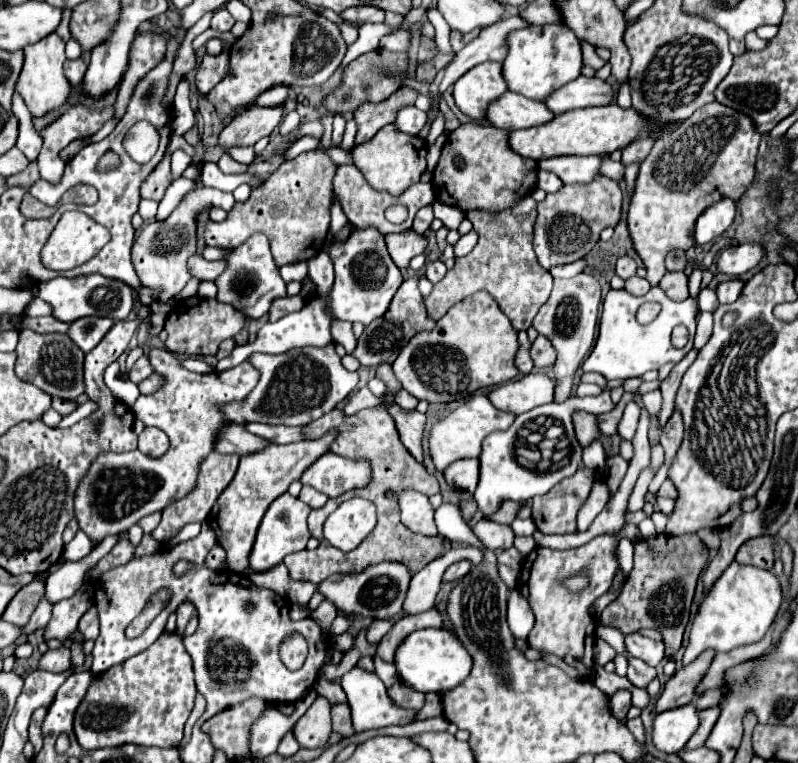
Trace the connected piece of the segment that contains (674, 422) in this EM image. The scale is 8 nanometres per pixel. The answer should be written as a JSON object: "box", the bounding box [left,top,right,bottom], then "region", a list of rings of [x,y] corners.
{"box":[661,412,683,462],"region":[[[673,412],[669,418],[663,434],[661,434],[661,446],[665,450],[665,462],[671,460],[671,456],[679,450],[679,444],[683,440],[683,422],[681,422],[681,412]]]}

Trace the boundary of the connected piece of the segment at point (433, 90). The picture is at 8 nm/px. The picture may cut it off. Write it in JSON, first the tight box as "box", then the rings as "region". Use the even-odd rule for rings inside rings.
{"box":[429,16,525,102],"region":[[[519,16],[501,20],[497,24],[483,28],[481,34],[473,42],[469,42],[461,52],[457,52],[455,58],[433,78],[433,82],[429,86],[431,102],[437,102],[437,98],[447,90],[447,86],[455,84],[455,80],[461,78],[473,66],[489,62],[489,60],[503,62],[503,56],[507,54],[505,52],[507,48],[503,48],[503,40],[507,38],[507,32],[519,30],[519,28],[525,28],[525,24]]]}

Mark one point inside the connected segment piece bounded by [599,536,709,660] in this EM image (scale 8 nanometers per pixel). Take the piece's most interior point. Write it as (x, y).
(658, 594)

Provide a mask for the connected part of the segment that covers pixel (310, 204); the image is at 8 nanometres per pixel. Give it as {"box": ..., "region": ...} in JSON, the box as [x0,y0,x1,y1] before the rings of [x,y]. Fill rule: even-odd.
{"box":[205,112,337,266],"region":[[[331,112],[321,114],[319,120],[325,128],[321,138],[321,148],[313,152],[303,152],[293,160],[285,160],[277,170],[279,174],[271,174],[267,182],[251,192],[251,198],[245,204],[235,204],[235,208],[227,214],[223,222],[217,224],[213,236],[213,222],[205,226],[205,244],[231,248],[243,244],[247,236],[255,232],[263,232],[269,238],[273,260],[277,266],[285,266],[299,260],[309,260],[317,252],[321,252],[325,244],[325,236],[329,230],[329,210],[331,210],[331,188],[337,164],[327,156],[331,148]]]}

